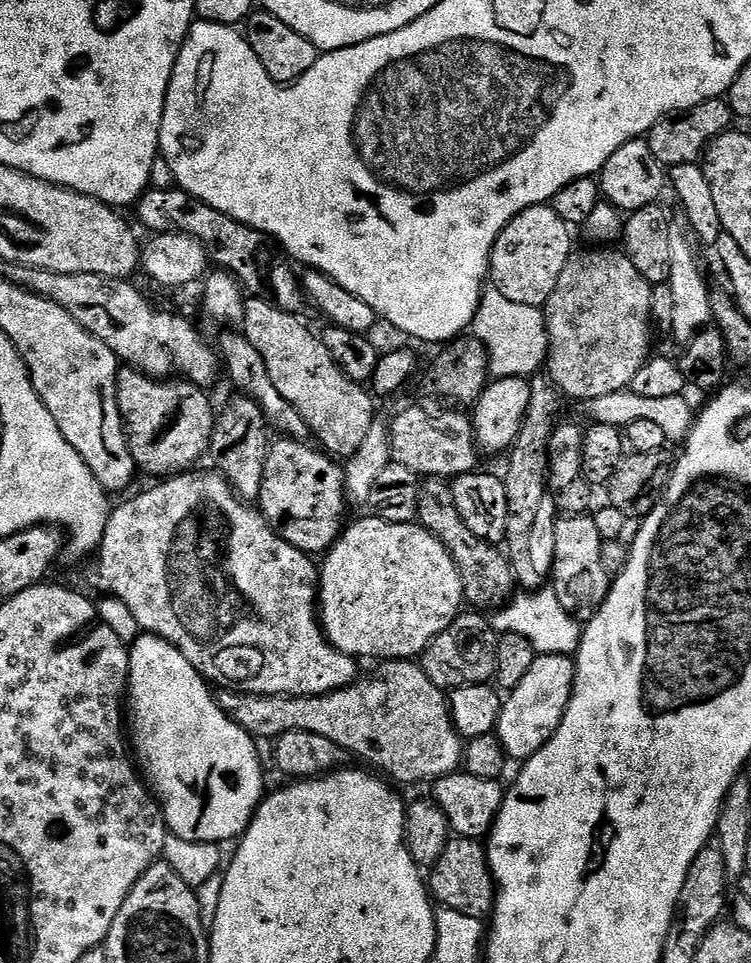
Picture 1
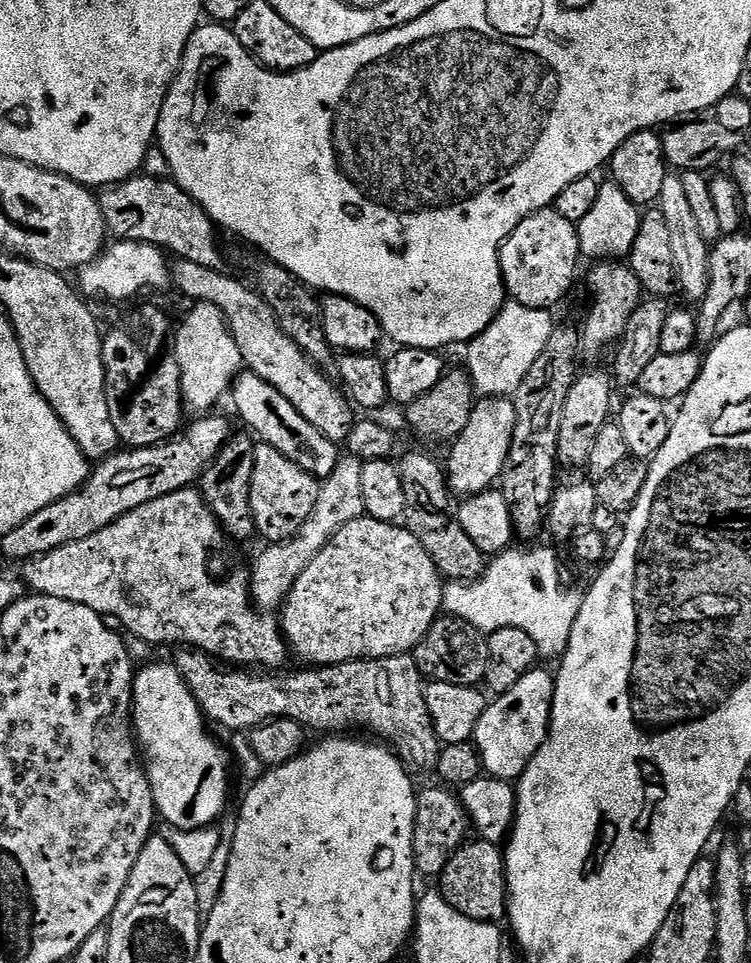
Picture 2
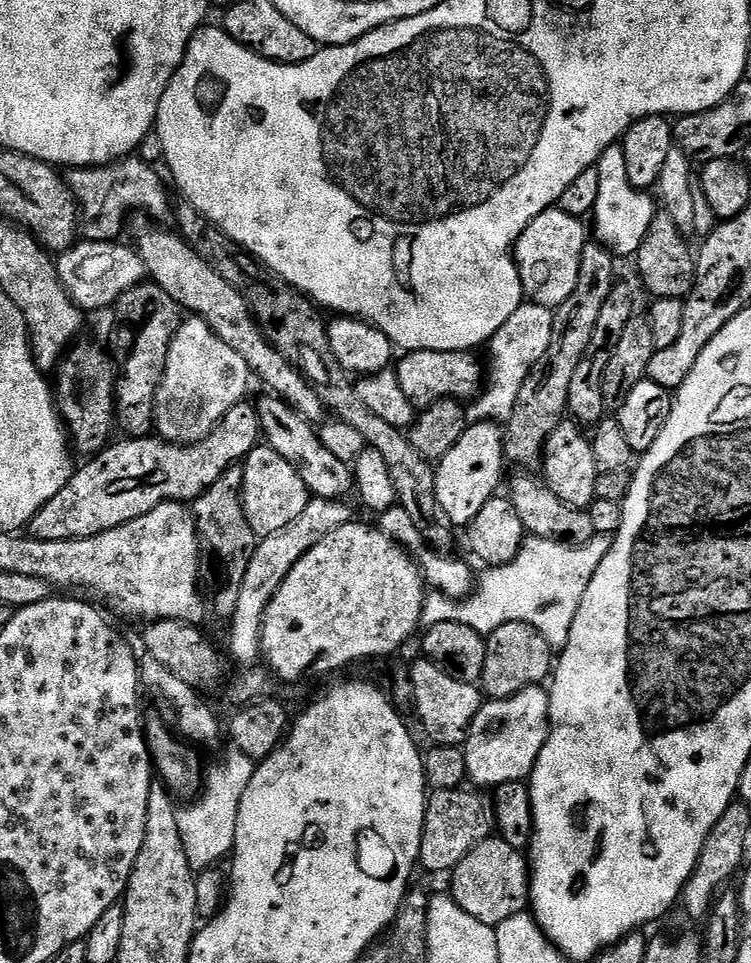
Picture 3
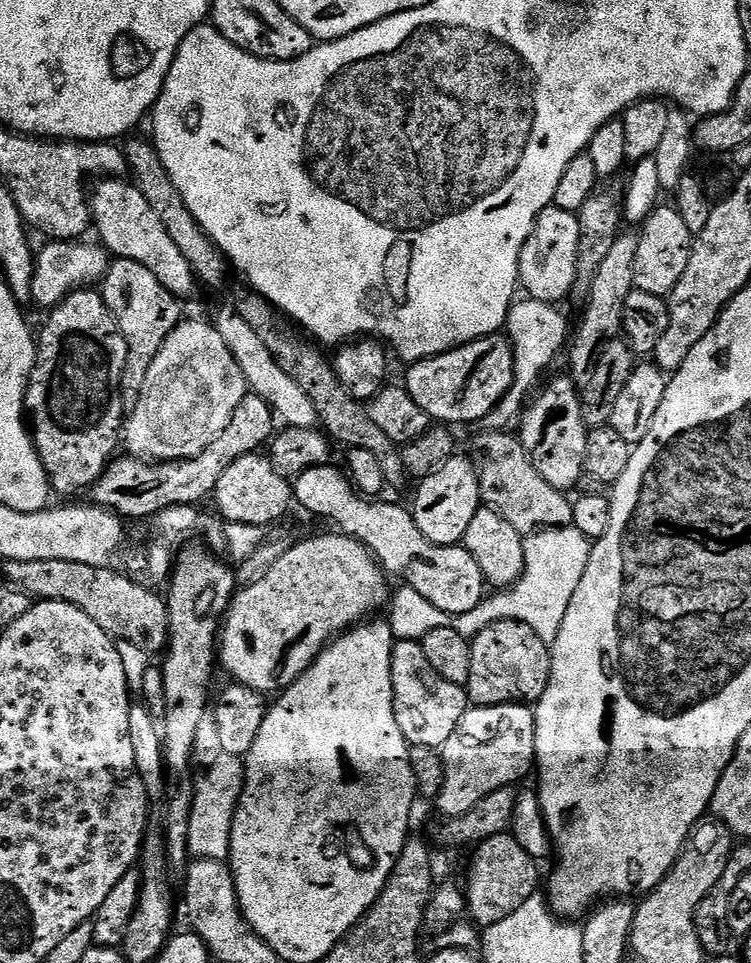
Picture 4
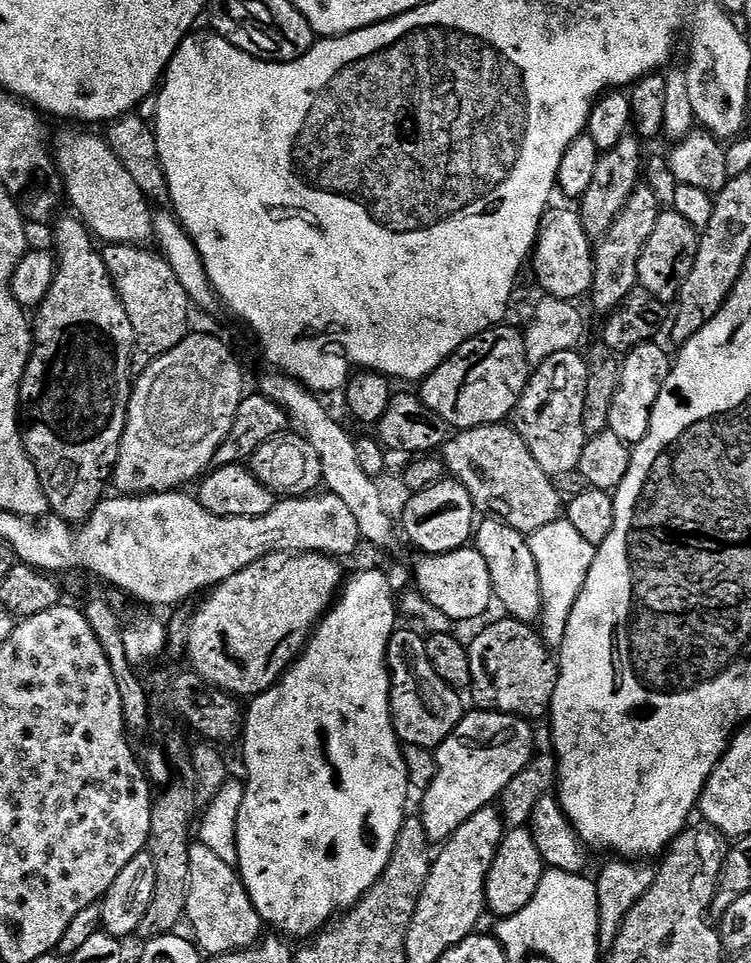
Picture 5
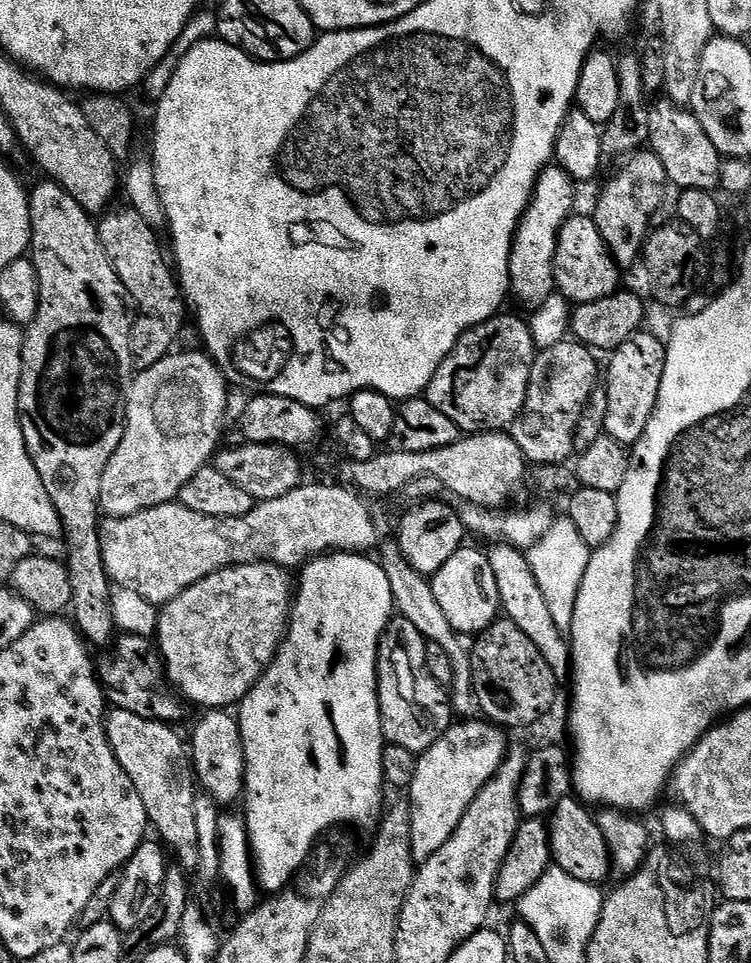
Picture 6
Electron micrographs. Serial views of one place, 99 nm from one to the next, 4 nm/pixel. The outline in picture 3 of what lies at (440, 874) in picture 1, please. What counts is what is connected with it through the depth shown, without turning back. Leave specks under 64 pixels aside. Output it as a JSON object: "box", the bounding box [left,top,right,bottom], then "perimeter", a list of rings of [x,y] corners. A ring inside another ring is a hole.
{"box":[450,834,530,928],"perimeter":[[[498,834],[478,842],[462,862],[450,873],[452,888],[450,895],[466,914],[478,918],[478,922],[486,922],[486,926],[497,928],[506,918],[514,918],[514,914],[522,914],[530,904],[530,864],[521,849],[510,846]]]}

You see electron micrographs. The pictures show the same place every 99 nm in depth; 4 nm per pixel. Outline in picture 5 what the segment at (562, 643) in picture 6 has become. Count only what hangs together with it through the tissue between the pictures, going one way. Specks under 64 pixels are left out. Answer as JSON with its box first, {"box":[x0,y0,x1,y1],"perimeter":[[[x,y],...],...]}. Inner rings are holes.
{"box":[474,518,542,621],"perimeter":[[[484,518],[475,525],[474,547],[478,554],[482,554],[482,558],[486,558],[495,603],[501,604],[513,620],[539,621],[542,596],[538,582],[538,562],[534,562],[529,537],[502,520]]]}

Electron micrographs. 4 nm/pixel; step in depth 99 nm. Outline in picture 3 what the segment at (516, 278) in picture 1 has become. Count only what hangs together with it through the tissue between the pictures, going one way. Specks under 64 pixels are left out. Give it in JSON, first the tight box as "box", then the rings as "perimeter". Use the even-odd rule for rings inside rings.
{"box":[514,206,585,310],"perimeter":[[[558,206],[547,208],[522,230],[514,245],[514,259],[525,297],[531,303],[555,310],[560,307],[578,282],[578,266],[582,266],[585,221],[579,216],[566,214]]]}

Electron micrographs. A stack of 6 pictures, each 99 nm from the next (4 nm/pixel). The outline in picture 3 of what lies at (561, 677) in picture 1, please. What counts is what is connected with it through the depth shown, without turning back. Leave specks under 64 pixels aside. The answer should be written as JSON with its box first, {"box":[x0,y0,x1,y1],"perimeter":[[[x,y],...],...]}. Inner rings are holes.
{"box":[462,687,549,790],"perimeter":[[[543,687],[527,688],[514,694],[509,700],[493,700],[481,703],[478,714],[468,731],[468,739],[462,745],[464,753],[464,770],[469,781],[473,780],[480,790],[495,790],[506,782],[527,781],[532,768],[538,762],[538,754],[542,754],[542,746],[546,742],[549,730],[548,692]]]}

